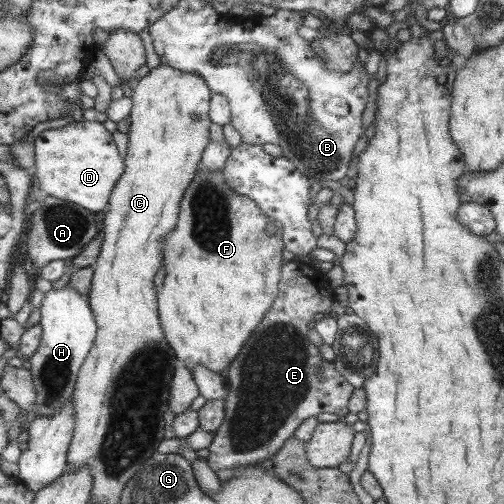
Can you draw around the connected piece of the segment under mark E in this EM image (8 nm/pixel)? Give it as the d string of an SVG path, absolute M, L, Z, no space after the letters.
M287 260L282 263L277 298L263 318L263 324L254 329L238 356L235 356L224 371L228 386L228 393L223 401L224 418L219 428L213 432L208 446L209 456L206 458L206 464L214 473L271 459L305 419L315 417L321 412L331 412L342 418L349 411L349 400L354 392L354 385L349 384L344 376L337 373L335 367L327 365L326 360L319 355L318 347L311 344L308 336L308 332L315 329L318 318L329 312L335 313L339 296L335 295L333 287L323 290L316 273L300 260Z

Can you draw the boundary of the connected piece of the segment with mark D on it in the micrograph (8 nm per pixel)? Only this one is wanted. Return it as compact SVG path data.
M73 121L65 127L45 129L34 140L33 176L39 190L47 197L77 204L88 212L97 213L109 205L115 180L123 174L123 160L117 146L111 142L111 134L100 122Z

